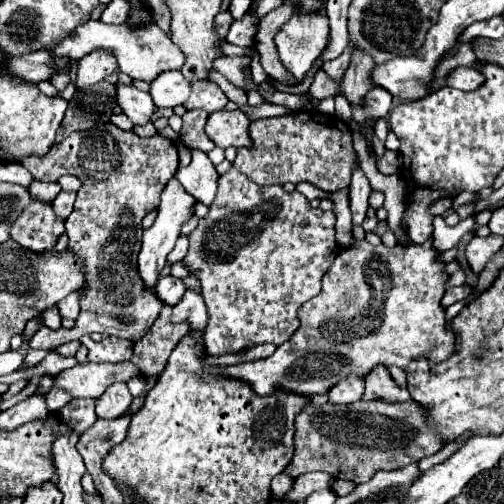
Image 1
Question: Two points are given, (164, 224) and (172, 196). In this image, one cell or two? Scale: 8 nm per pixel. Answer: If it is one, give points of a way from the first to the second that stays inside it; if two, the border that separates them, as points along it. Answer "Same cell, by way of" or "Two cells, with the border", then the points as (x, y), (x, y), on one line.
Same cell, by way of (168, 210)

